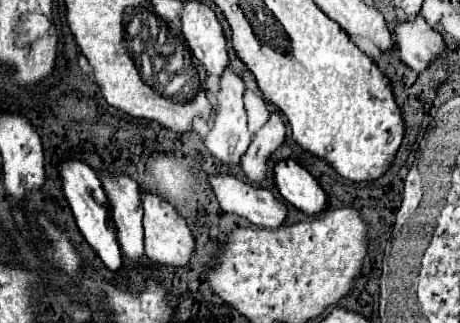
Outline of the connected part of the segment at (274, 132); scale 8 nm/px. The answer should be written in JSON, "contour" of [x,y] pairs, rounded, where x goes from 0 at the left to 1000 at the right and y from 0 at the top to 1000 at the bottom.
{"contour":[[[589,350],[580,381],[550,418],[541,461],[524,486],[524,517],[550,573],[576,554],[580,498],[589,474],[615,443],[615,430],[620,430],[620,381],[607,362],[607,350]]]}

